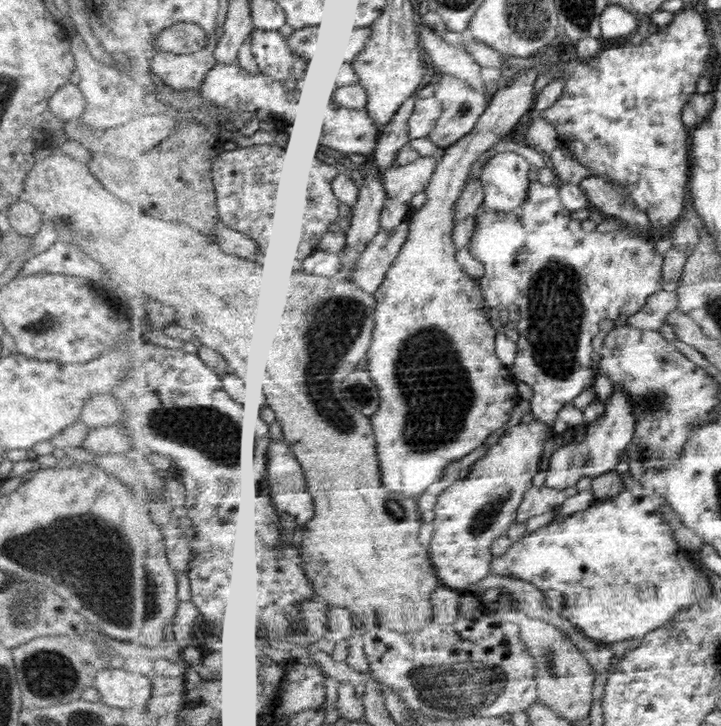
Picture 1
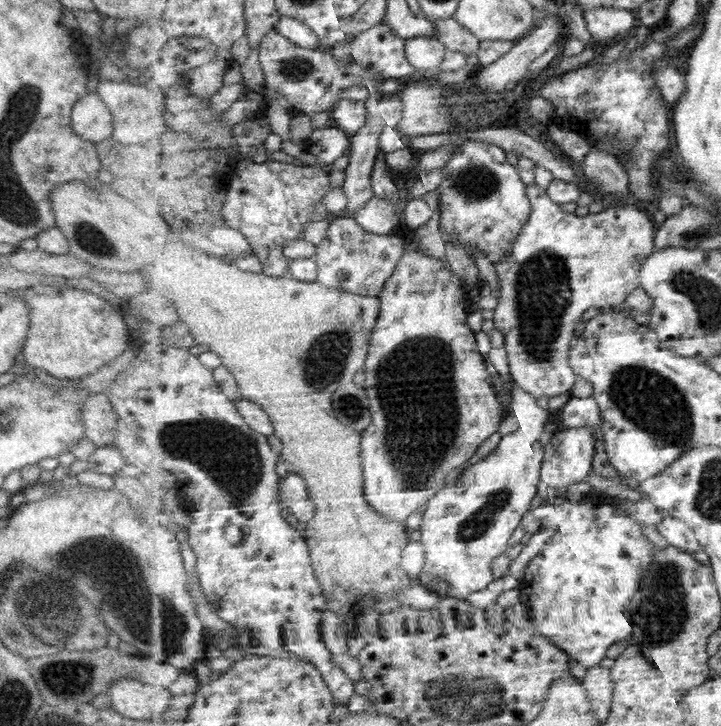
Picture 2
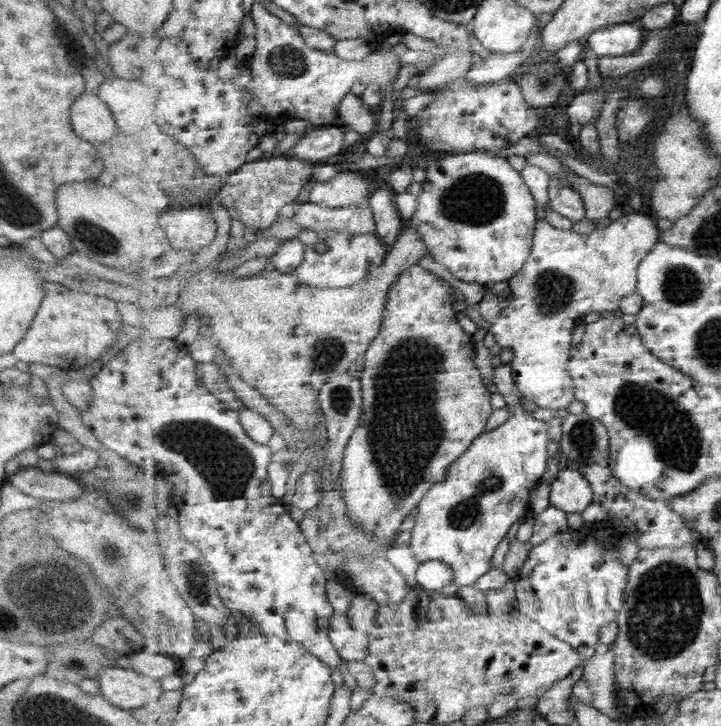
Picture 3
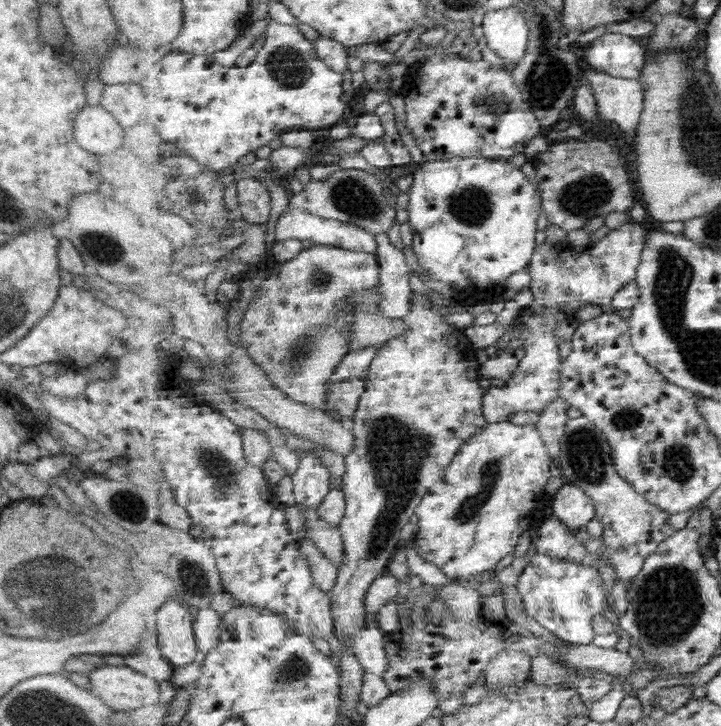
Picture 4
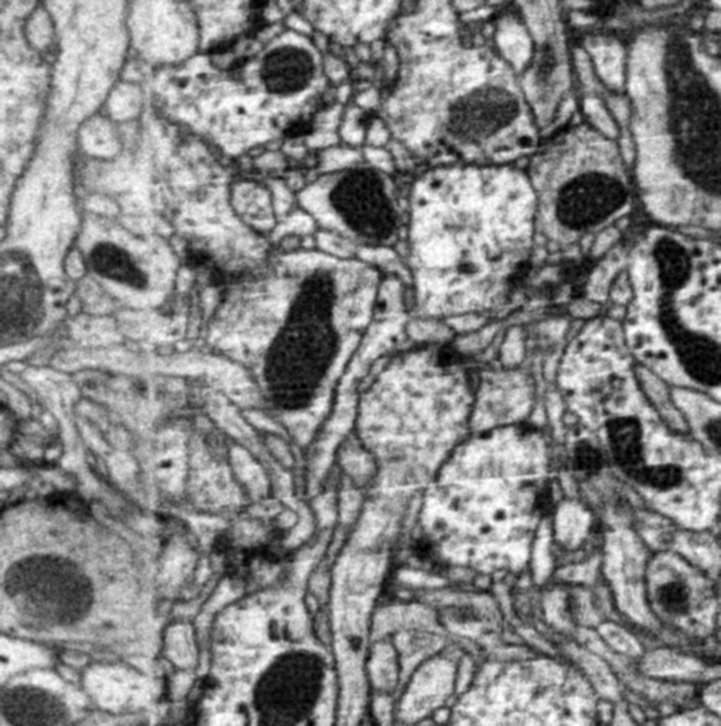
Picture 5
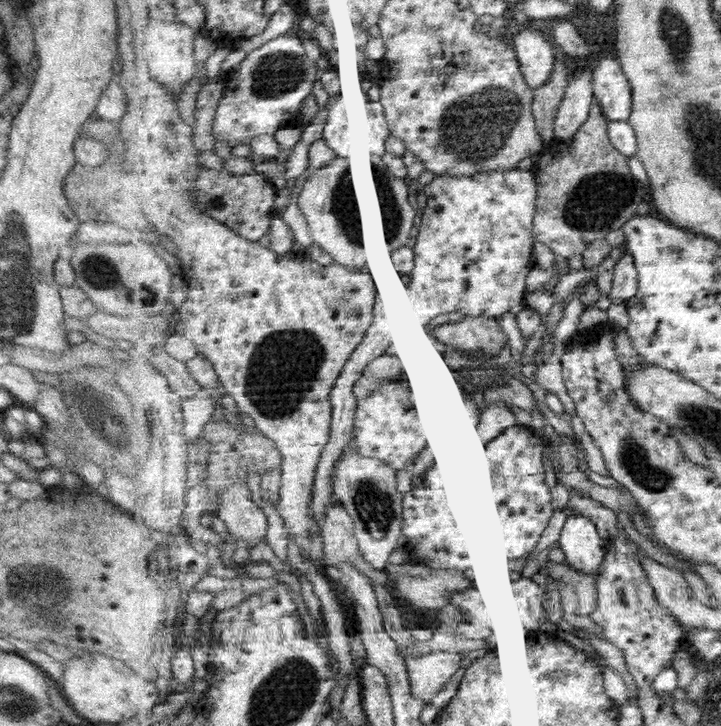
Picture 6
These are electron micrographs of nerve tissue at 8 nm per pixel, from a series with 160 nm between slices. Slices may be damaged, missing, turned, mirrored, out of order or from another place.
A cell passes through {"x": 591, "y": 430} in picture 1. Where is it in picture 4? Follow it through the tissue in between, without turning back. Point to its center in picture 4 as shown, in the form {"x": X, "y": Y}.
{"x": 574, "y": 507}

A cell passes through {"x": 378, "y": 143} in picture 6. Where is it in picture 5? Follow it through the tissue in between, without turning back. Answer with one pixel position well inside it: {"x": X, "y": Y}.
{"x": 353, "y": 130}

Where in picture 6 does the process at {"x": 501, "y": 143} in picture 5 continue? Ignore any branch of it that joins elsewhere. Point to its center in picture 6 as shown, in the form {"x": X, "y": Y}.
{"x": 482, "y": 120}

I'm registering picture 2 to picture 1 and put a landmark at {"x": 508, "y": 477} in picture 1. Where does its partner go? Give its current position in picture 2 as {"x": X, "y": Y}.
{"x": 499, "y": 485}

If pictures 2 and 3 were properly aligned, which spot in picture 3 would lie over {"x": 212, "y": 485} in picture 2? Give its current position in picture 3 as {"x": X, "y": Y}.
{"x": 207, "y": 475}

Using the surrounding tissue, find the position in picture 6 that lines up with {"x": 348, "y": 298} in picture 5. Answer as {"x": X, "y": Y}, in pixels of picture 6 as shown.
{"x": 334, "y": 301}

